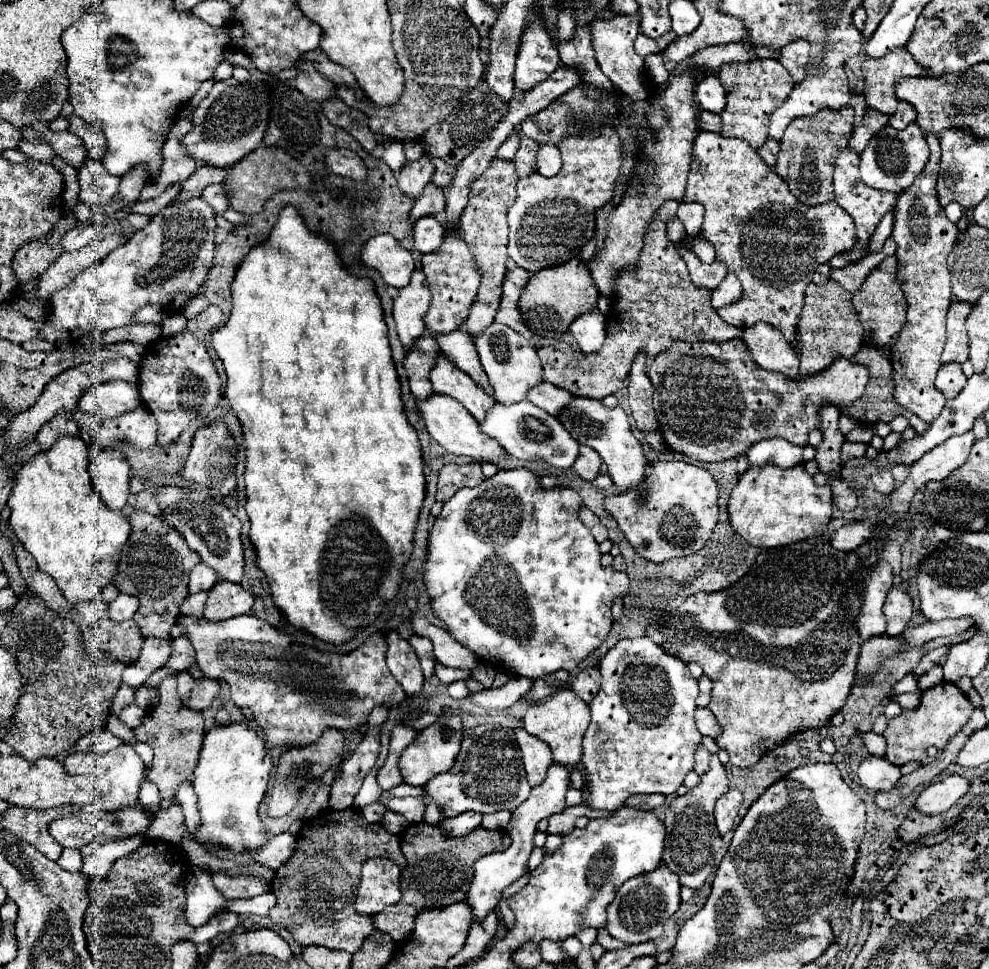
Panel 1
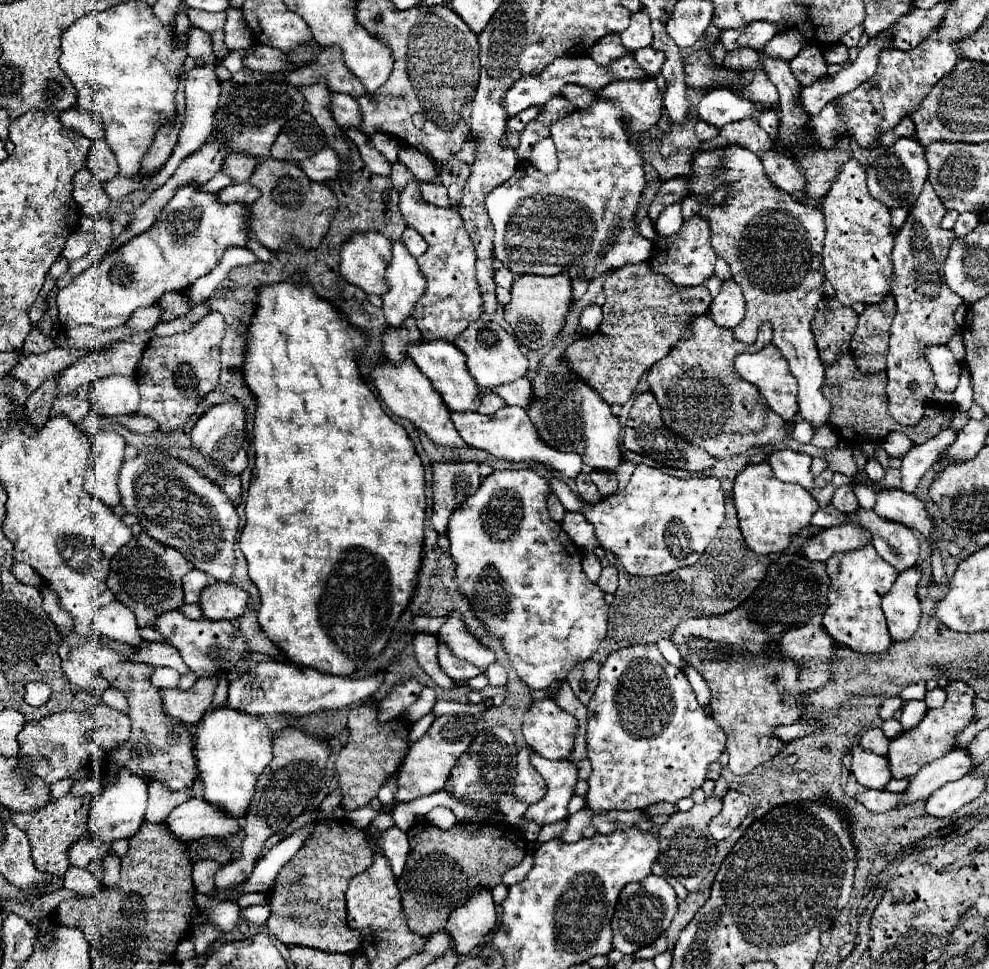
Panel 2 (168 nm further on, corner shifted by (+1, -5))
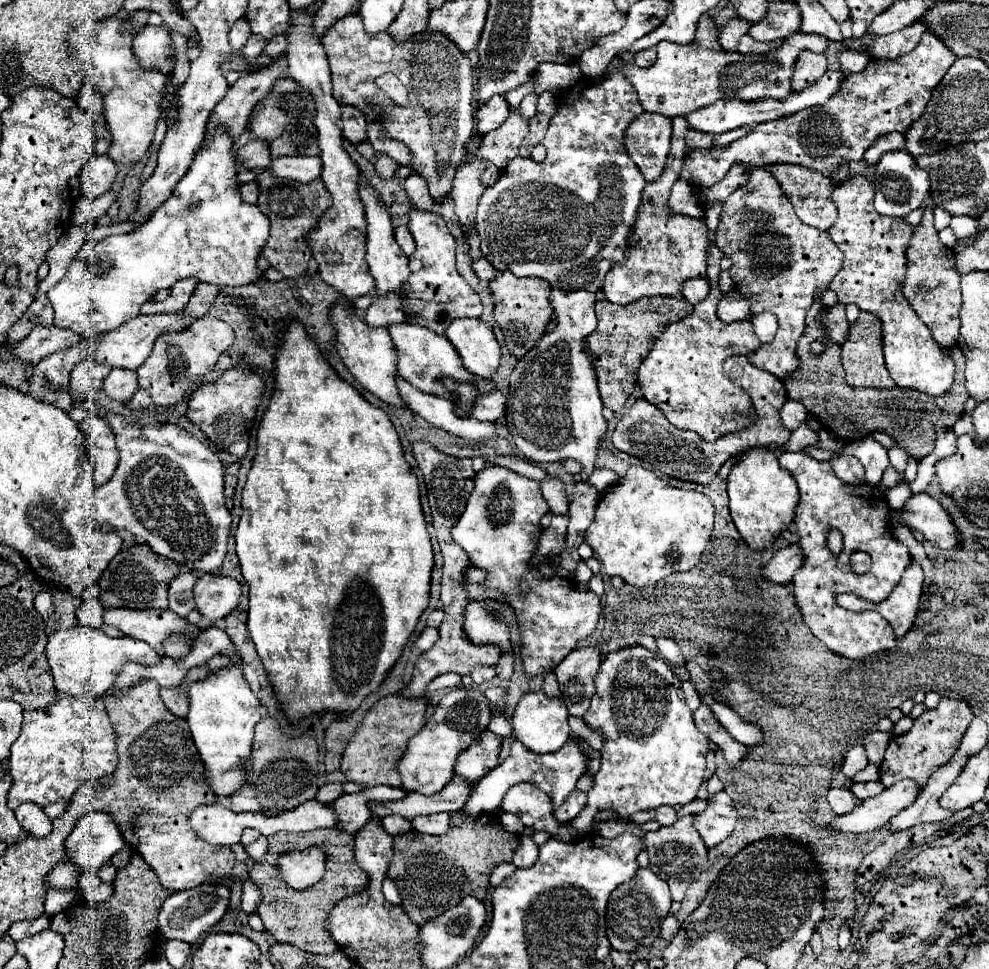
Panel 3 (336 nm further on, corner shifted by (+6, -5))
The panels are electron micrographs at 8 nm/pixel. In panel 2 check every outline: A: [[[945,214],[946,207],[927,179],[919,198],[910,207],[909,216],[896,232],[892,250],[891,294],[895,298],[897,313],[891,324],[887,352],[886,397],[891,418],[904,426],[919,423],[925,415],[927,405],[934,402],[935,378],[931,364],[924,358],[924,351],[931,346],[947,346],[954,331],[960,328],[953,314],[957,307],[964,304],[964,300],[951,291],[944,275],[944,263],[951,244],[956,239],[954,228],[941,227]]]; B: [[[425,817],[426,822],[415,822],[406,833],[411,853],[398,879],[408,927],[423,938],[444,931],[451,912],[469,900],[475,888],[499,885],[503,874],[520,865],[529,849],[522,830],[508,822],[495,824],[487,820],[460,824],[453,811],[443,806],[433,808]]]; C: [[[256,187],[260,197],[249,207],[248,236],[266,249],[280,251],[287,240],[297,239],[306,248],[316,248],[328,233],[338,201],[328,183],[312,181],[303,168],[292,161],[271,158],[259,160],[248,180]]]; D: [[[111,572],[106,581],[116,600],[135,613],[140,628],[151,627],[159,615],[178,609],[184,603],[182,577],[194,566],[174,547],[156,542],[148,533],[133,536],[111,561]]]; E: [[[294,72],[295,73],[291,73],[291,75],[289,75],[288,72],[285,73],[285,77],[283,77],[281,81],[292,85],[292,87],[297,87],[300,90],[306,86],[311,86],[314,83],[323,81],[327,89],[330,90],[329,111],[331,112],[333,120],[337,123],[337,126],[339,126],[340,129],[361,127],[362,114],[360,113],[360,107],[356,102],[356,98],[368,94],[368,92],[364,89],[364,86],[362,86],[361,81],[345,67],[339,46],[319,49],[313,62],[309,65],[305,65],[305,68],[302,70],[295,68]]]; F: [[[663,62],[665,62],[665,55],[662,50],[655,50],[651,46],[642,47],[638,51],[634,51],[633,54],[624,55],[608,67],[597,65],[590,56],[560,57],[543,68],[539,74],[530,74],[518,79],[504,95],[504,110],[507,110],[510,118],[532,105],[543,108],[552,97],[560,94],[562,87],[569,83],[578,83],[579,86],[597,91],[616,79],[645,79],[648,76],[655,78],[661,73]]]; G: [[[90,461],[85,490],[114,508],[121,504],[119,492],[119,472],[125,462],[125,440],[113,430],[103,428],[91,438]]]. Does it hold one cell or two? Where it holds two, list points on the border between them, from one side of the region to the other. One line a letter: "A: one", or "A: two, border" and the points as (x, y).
A: one
B: two, border (426, 822), (443, 829), (458, 823)
C: one
D: one
E: two, border (330, 92), (342, 92), (350, 94), (355, 98)
F: two, border (632, 54), (638, 67), (647, 76)
G: one

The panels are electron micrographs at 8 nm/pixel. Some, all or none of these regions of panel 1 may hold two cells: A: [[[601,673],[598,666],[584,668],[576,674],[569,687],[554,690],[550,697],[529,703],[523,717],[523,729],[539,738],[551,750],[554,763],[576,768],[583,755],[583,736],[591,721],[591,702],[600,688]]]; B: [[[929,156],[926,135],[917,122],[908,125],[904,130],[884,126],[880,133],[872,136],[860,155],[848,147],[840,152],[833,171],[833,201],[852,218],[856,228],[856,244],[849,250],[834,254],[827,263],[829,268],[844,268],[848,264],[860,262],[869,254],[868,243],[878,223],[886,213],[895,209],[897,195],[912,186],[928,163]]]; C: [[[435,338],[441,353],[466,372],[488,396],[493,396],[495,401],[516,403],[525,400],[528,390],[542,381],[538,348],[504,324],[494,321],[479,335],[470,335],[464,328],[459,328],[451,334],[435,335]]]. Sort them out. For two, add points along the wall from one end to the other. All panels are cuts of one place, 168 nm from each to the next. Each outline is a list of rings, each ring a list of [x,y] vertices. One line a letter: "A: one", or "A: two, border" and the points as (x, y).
A: two, border (569, 687), (573, 693), (589, 705)
B: two, border (860, 155), (858, 170), (861, 178), (873, 188), (884, 189), (896, 195)
C: two, border (471, 335), (471, 342), (475, 347), (479, 364), (486, 374), (494, 396)

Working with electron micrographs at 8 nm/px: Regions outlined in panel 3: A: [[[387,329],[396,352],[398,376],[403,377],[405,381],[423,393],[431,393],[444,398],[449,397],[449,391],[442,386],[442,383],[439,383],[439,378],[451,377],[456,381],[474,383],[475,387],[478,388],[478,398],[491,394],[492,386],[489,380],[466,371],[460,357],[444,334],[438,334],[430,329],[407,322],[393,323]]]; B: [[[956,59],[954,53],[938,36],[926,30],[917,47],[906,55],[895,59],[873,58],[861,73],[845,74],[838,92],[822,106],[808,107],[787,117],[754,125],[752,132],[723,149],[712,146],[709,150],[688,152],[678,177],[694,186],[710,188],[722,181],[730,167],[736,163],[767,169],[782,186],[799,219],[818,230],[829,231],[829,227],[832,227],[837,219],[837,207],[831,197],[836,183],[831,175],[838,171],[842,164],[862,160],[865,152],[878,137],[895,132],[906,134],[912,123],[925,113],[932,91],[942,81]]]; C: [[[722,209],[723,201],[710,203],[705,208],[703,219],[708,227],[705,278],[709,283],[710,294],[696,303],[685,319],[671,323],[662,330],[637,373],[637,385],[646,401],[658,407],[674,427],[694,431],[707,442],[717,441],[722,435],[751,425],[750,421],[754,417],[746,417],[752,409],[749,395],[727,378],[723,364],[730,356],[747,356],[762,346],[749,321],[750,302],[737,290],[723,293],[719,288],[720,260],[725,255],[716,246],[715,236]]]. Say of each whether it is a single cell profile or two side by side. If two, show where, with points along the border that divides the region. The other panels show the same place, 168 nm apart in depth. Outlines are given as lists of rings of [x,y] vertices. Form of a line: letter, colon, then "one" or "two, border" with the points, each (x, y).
A: one
B: two, border (766, 168), (770, 164), (777, 162), (794, 163), (818, 170), (830, 176)
C: two, border (724, 293), (716, 307), (716, 315), (727, 323), (742, 319), (748, 320)

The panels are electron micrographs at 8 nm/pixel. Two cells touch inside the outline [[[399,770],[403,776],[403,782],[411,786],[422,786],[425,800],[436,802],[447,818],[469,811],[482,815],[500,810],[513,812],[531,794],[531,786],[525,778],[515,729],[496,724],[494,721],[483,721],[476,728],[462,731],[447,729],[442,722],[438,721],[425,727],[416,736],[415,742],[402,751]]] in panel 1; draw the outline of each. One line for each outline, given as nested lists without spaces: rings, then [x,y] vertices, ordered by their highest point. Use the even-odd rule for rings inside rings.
[[[438,721],[421,730],[416,736],[415,742],[409,744],[400,756],[399,770],[403,776],[403,782],[411,786],[423,787],[436,775],[452,769],[454,761],[456,761],[458,753],[460,753],[465,731],[465,729],[462,731],[447,729],[442,725],[442,722]]]
[[[483,721],[476,728],[467,729],[452,769],[430,779],[423,789],[425,800],[436,802],[447,818],[469,811],[482,815],[500,810],[513,812],[531,794],[515,729],[494,721]]]

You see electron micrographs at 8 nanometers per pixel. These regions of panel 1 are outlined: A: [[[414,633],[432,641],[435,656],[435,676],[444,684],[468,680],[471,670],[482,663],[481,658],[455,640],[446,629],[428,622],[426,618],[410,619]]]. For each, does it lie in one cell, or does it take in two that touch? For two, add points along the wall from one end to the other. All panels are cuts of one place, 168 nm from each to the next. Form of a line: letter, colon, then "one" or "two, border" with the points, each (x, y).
A: two, border (435, 663), (441, 663), (453, 668), (464, 668), (470, 671)

